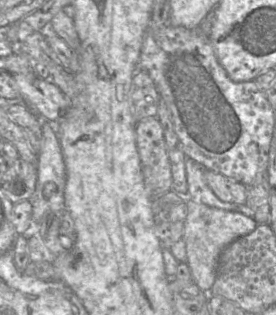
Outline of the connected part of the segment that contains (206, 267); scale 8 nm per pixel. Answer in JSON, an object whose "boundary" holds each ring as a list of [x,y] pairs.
{"boundary":[[[187,198],[187,215],[182,239],[186,245],[187,264],[192,280],[201,290],[206,293],[211,290],[222,250],[237,238],[250,234],[257,225],[253,217],[197,203]]]}

